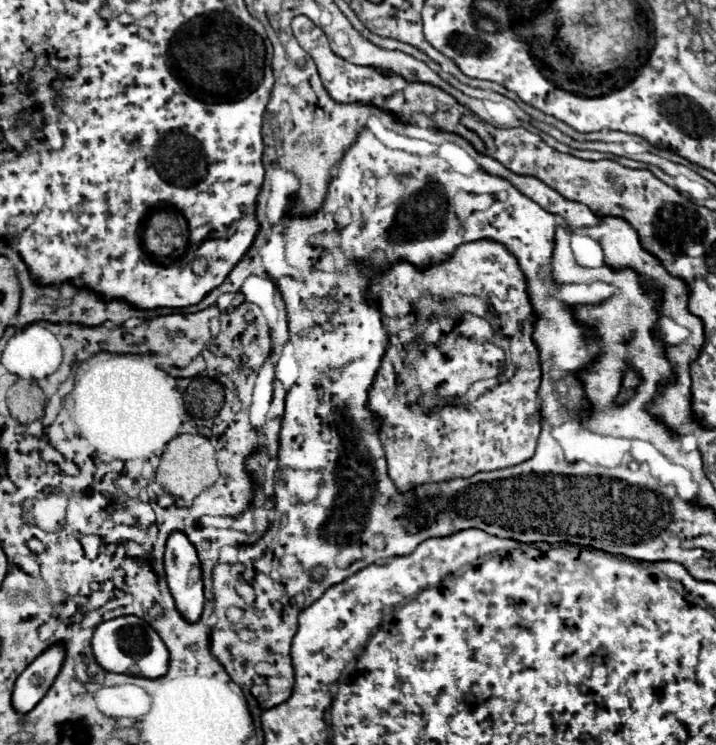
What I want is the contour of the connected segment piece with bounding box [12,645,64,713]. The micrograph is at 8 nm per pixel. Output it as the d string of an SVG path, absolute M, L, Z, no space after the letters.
M56 645L32 661L18 677L12 691L12 707L18 713L32 711L54 683L64 661L64 647Z

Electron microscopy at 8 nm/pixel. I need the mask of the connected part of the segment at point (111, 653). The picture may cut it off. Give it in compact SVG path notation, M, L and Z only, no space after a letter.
M124 615L110 621L102 621L94 629L92 651L98 665L110 673L128 673L138 677L156 679L168 671L168 649L158 633L140 617Z

